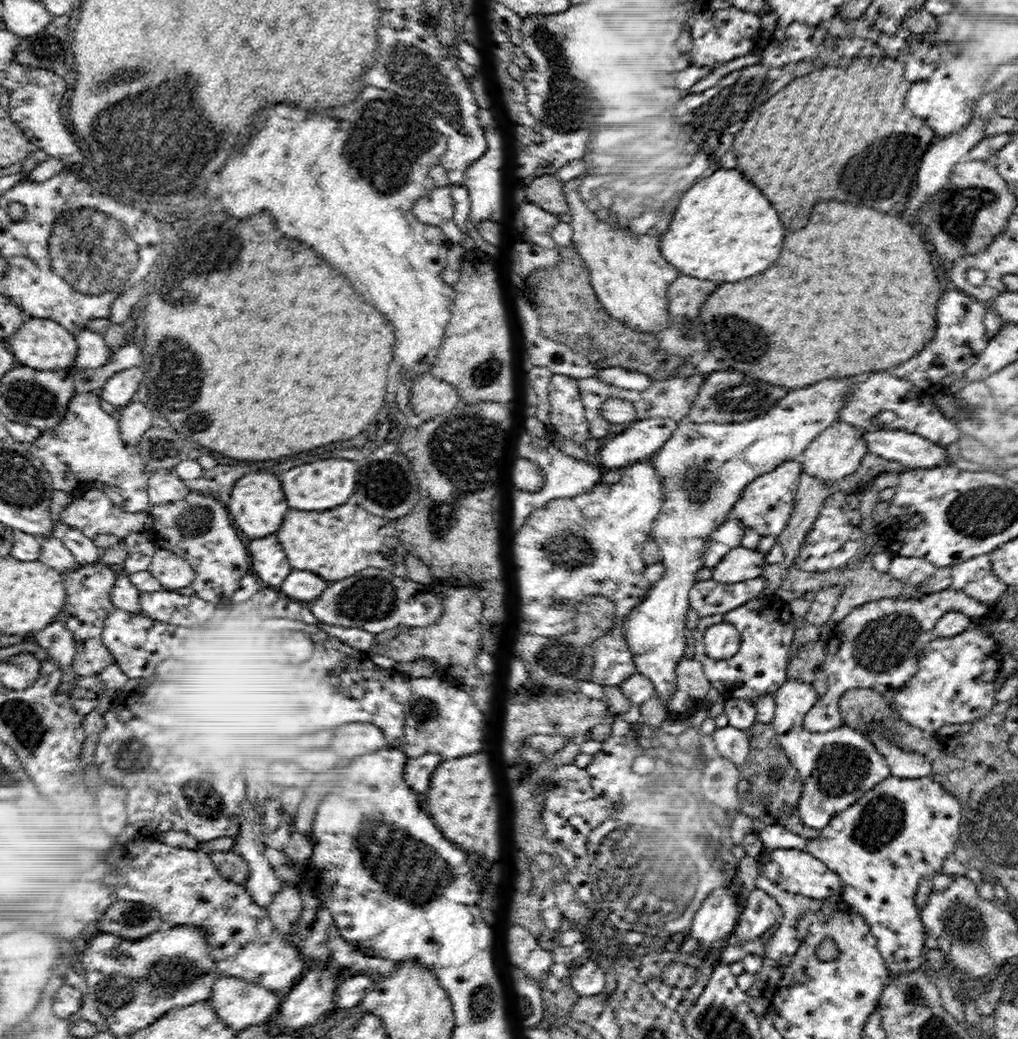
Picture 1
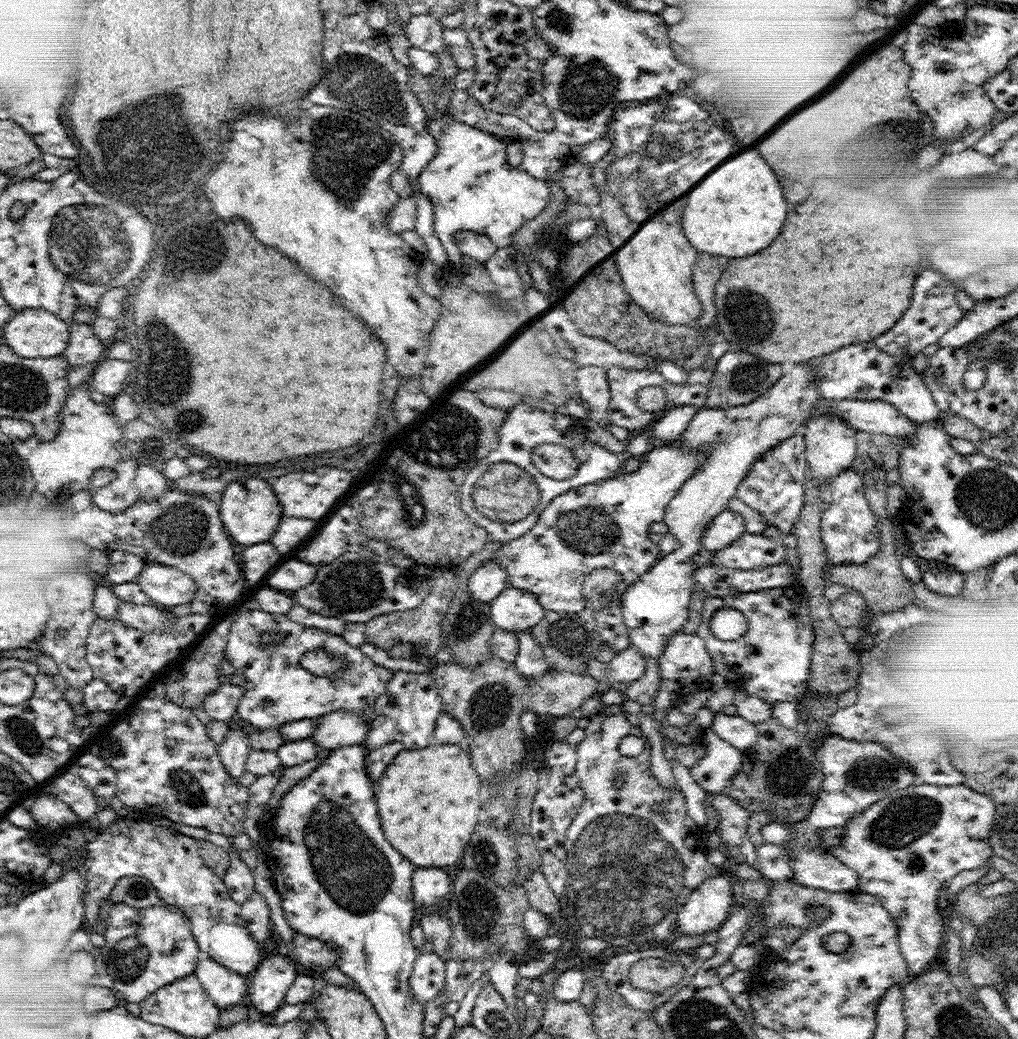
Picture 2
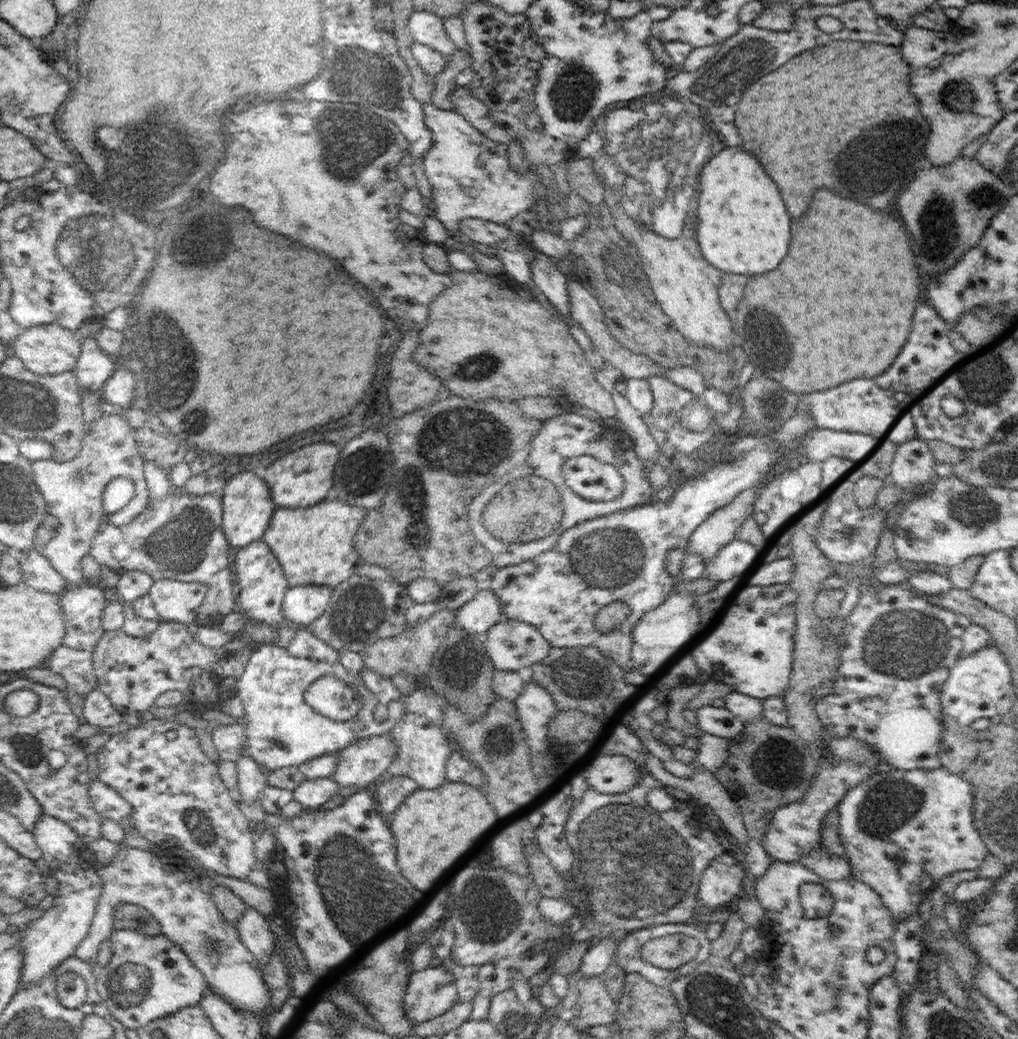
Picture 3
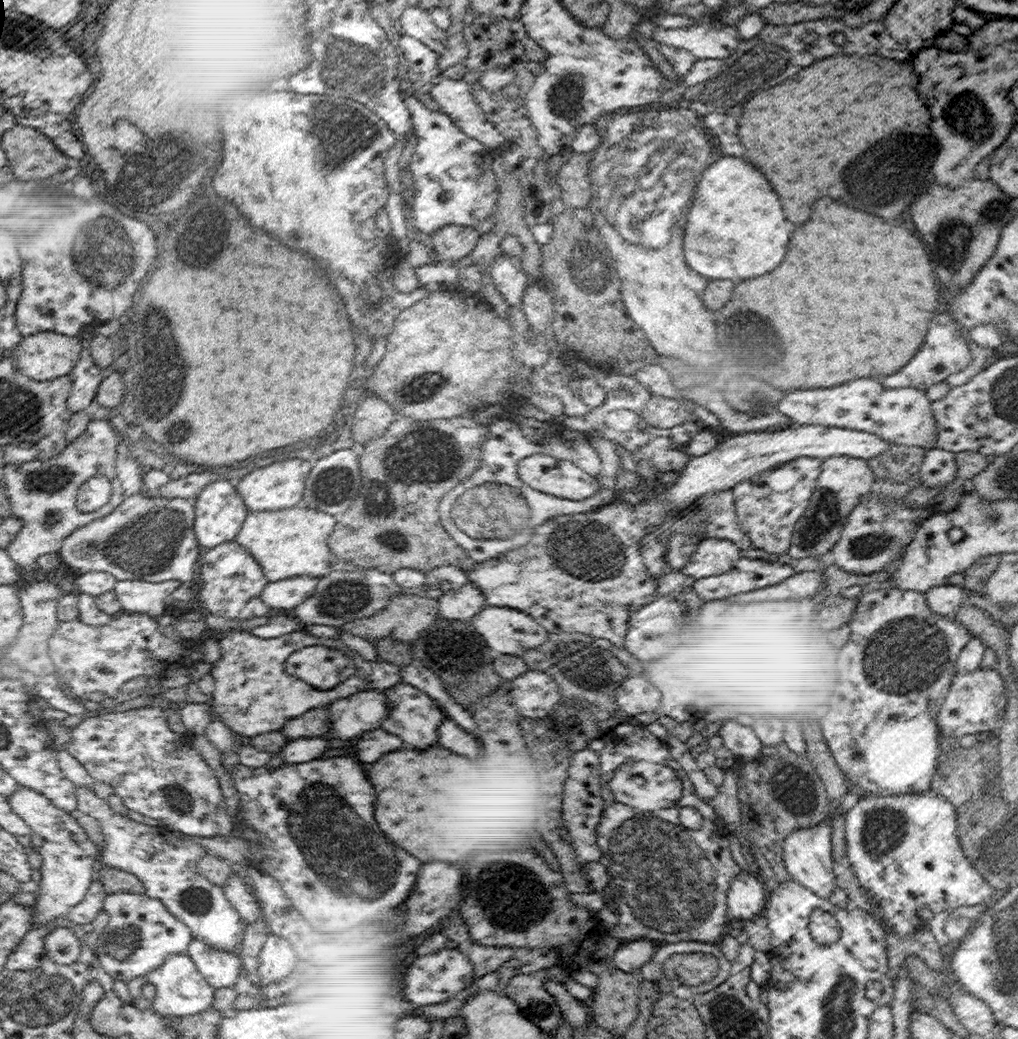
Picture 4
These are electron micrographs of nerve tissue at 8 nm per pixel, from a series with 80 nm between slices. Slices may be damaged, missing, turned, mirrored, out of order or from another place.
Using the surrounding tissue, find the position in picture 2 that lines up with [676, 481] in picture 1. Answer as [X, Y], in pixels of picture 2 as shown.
[692, 466]

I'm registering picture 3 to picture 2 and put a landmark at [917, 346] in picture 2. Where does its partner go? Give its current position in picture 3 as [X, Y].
[916, 386]

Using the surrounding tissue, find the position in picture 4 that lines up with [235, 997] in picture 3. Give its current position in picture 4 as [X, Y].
[220, 946]

